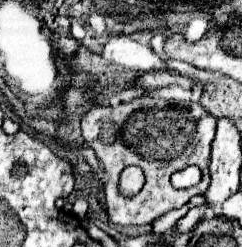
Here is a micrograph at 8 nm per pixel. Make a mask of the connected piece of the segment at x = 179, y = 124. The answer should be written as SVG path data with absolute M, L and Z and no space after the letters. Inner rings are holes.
M144 94L118 106L92 106L82 118L82 136L108 174L104 194L110 220L118 226L148 226L160 214L184 206L196 194L204 194L210 186L208 166L214 132L216 118L200 102L176 102ZM130 164L142 168L146 184L136 196L124 198L118 194L118 176ZM190 164L196 164L202 170L200 184L188 190L172 188L170 176Z

